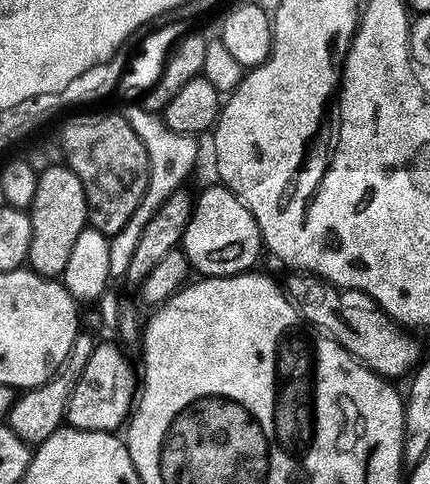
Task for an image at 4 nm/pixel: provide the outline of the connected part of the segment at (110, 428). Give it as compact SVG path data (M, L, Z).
M98 344L91 360L87 360L87 368L83 368L79 384L75 384L69 405L67 422L72 429L111 434L120 431L120 426L122 429L130 421L139 398L139 374L133 371L128 356L124 354L126 351L117 346Z

